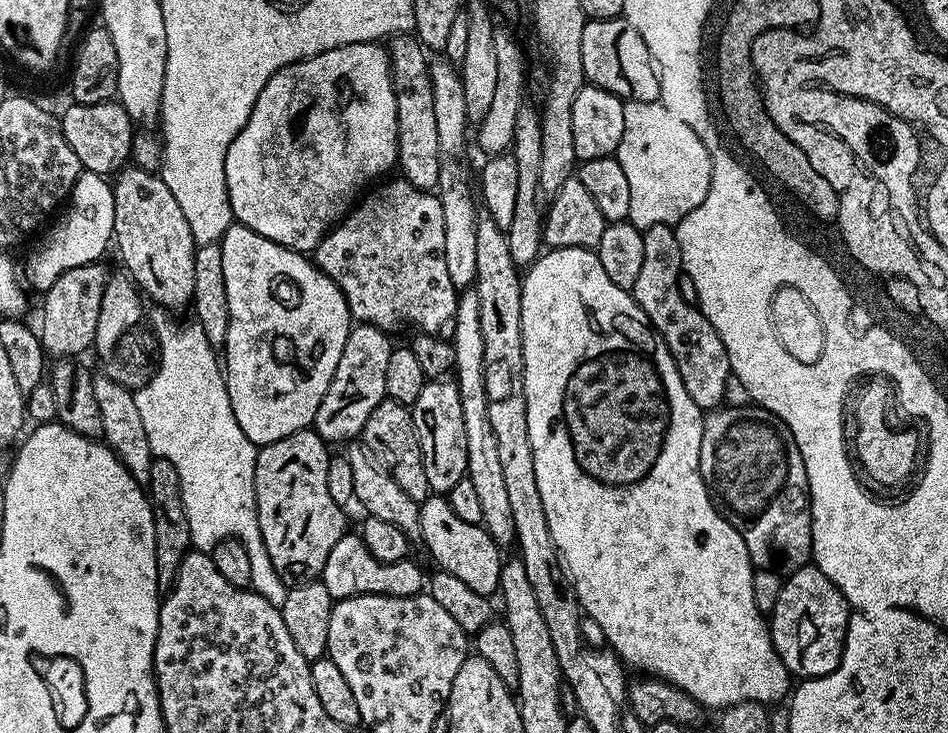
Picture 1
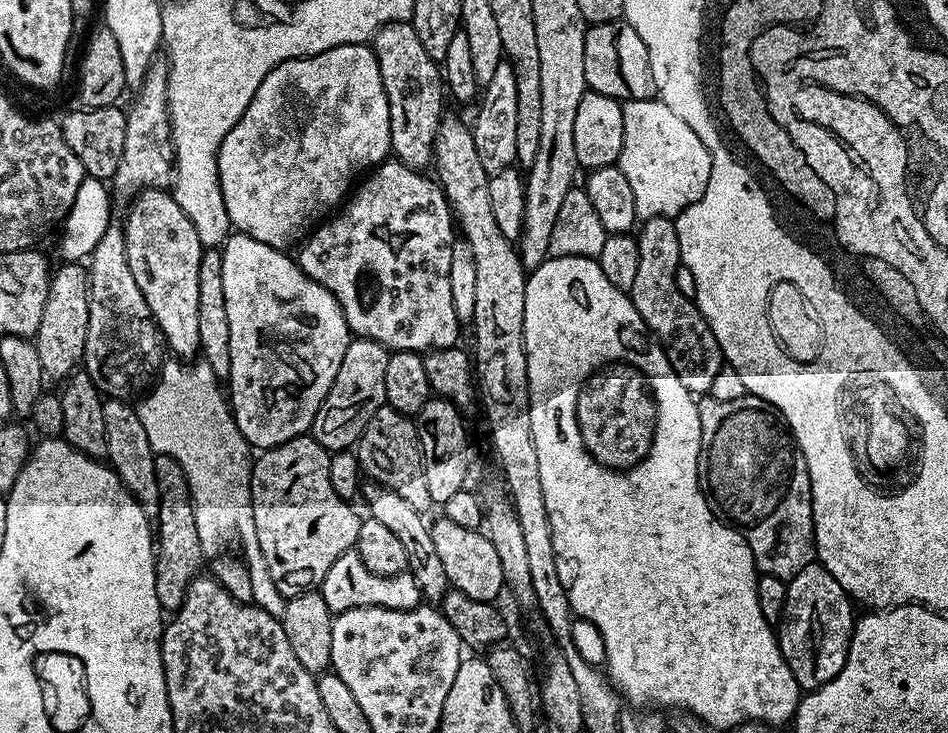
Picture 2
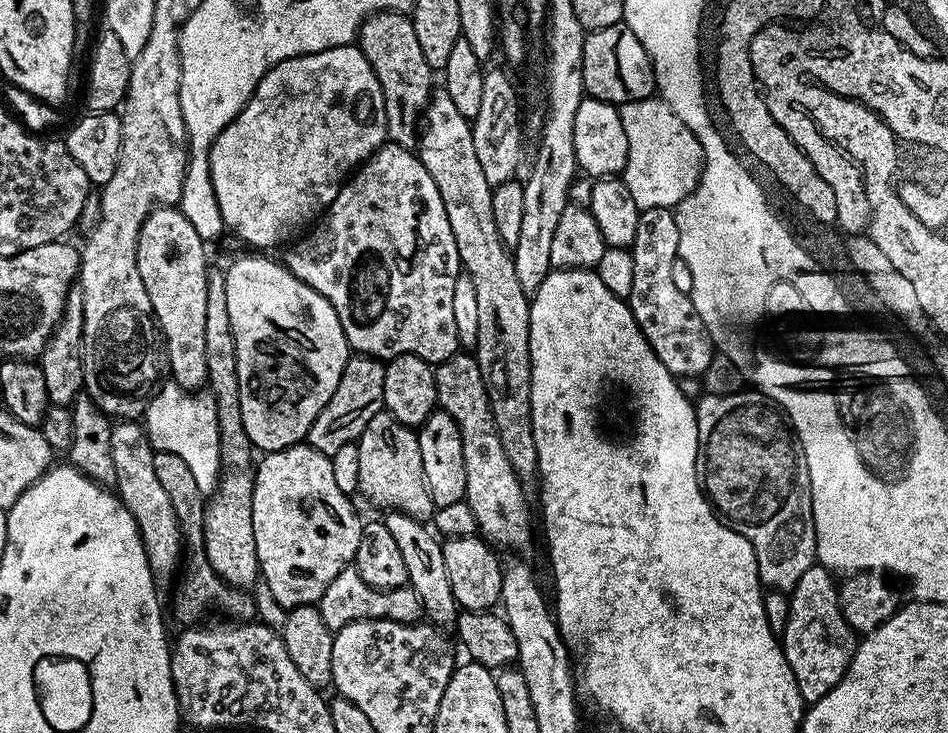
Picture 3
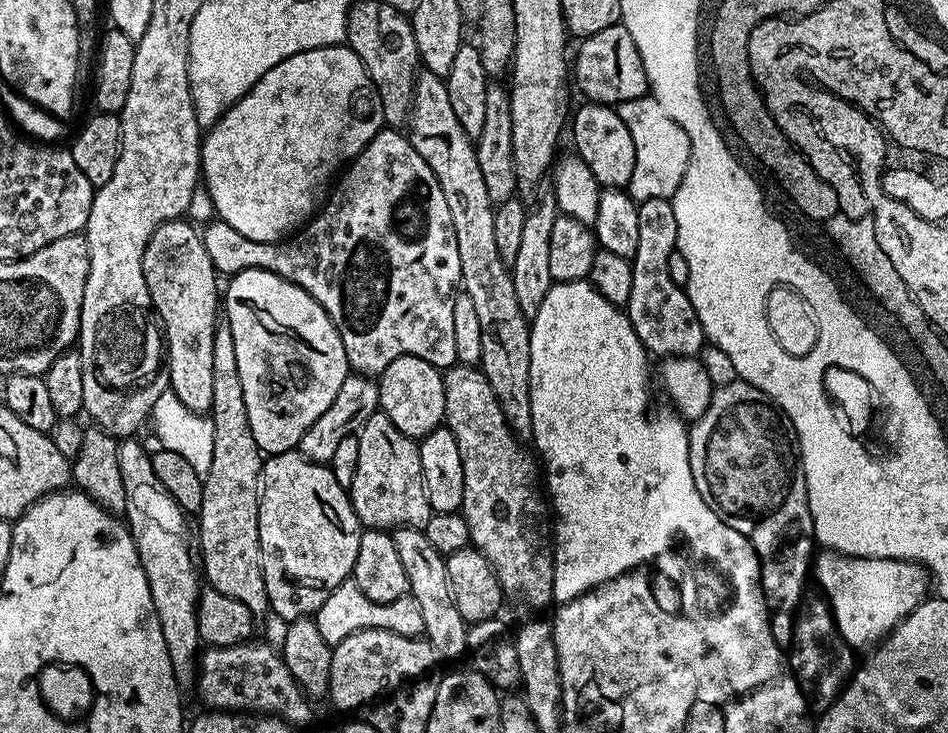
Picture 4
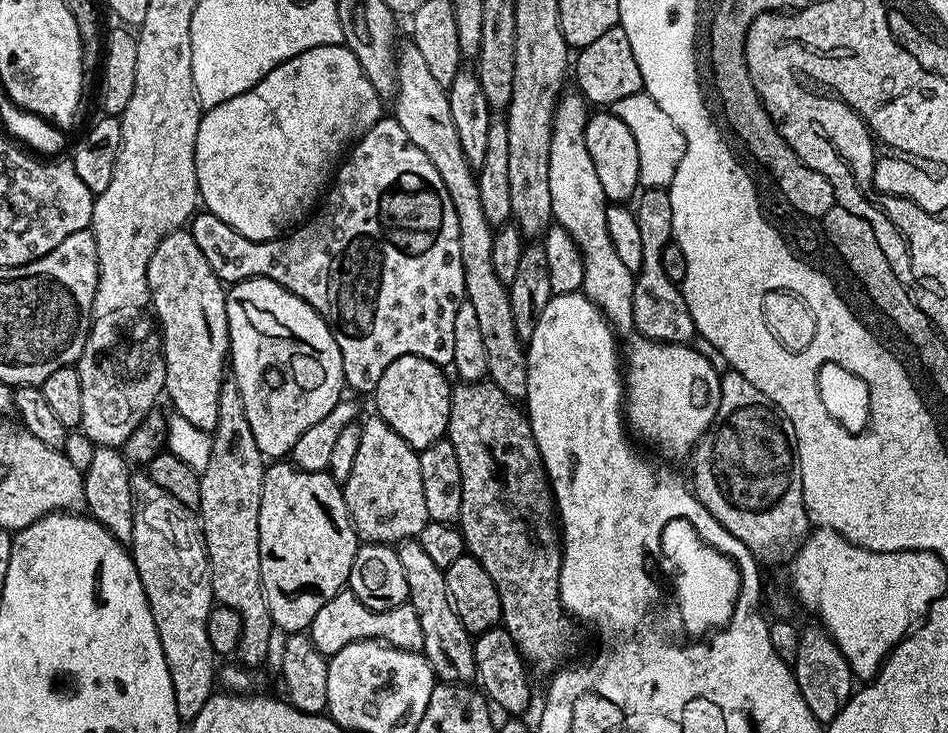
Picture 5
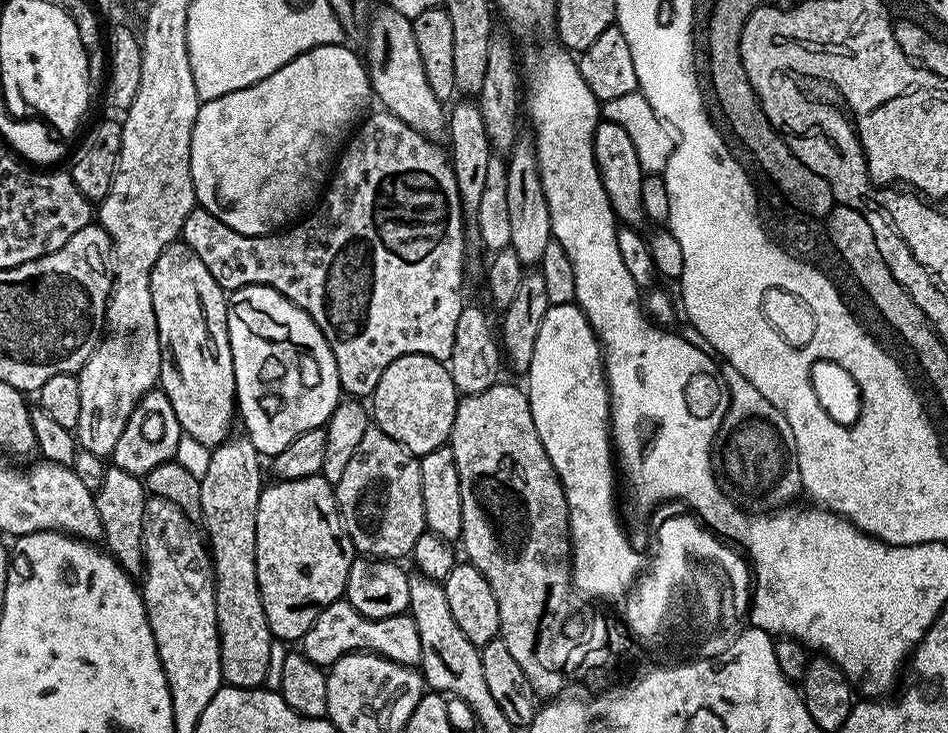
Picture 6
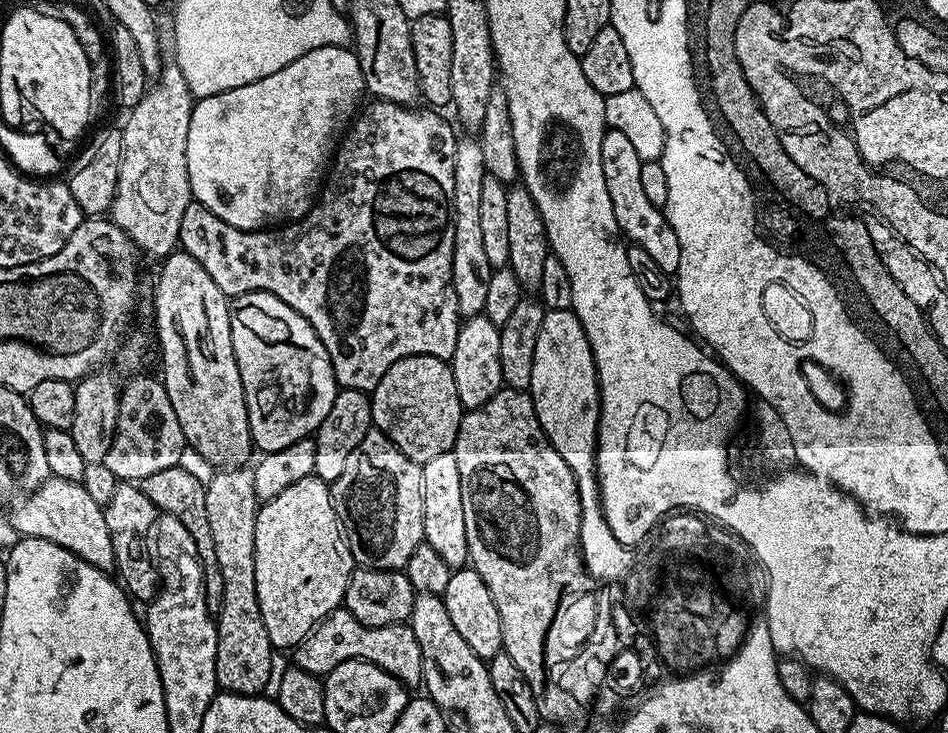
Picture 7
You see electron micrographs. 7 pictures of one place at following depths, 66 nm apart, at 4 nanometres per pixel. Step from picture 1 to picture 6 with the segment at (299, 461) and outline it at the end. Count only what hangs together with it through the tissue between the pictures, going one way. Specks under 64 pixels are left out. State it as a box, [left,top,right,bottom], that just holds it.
[258,476,354,642]

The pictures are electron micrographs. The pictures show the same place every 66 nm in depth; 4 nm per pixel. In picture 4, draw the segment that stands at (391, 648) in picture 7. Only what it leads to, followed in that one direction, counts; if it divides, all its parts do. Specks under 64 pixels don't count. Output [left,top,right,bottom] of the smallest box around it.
[314,578,424,646]

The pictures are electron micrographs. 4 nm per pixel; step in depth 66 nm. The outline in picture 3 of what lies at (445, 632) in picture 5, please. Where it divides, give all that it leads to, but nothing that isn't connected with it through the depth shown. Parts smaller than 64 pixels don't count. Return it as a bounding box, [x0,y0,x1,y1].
[383,511,458,629]

